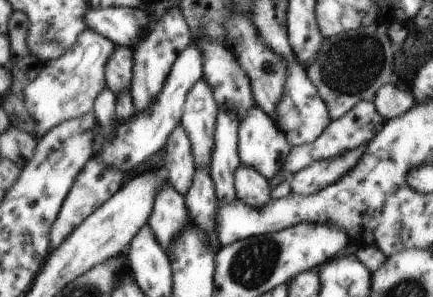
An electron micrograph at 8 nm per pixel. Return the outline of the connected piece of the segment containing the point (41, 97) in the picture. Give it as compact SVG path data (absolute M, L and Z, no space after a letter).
M85 29L77 38L76 45L70 47L59 59L45 61L44 68L38 77L25 89L26 107L36 121L36 133L43 137L49 130L73 118L81 118L94 108L97 96L108 87L107 67L111 57L115 54L116 44L102 36L94 29Z

